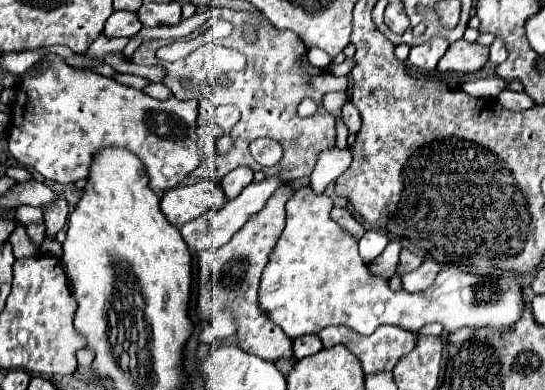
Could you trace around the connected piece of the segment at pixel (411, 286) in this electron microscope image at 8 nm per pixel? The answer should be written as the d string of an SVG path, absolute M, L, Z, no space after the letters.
M425 260L417 270L403 272L403 274L401 274L403 290L407 290L407 292L427 290L427 288L435 282L439 270L441 270L441 266L439 266L435 260Z

